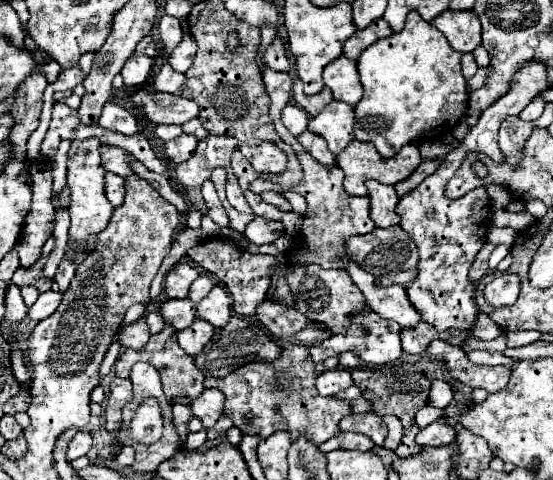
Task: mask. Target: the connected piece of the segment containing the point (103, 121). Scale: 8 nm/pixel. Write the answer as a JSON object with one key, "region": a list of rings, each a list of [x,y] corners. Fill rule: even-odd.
{"region":[[[107,102],[107,106],[103,108],[103,114],[101,114],[97,124],[101,128],[105,128],[105,130],[121,132],[125,136],[137,134],[137,120],[135,120],[135,116],[129,110],[125,110],[123,106],[113,104],[113,102]]]}

